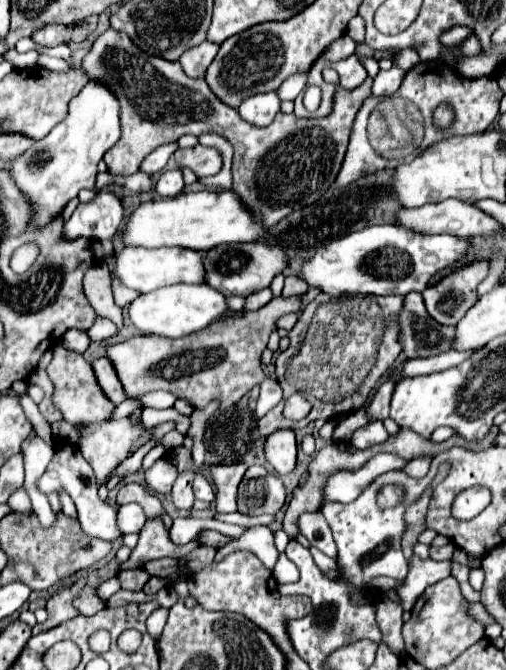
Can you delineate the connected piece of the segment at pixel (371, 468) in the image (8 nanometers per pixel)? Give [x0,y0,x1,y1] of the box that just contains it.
[321,455,407,507]

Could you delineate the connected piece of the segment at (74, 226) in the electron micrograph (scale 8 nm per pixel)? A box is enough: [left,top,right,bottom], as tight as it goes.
[63,191,125,239]

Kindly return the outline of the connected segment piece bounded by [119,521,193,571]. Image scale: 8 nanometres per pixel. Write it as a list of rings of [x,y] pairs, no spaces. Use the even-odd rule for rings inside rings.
[[[147,521],[143,525],[143,537],[139,537],[137,547],[131,551],[131,557],[119,565],[121,571],[141,567],[147,561],[161,559],[161,557],[175,557],[181,559],[193,551],[189,545],[175,545],[169,539],[169,533],[165,531],[165,525],[161,521]]]

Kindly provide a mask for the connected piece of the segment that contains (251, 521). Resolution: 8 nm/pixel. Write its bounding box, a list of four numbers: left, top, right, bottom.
[215,513,275,527]

